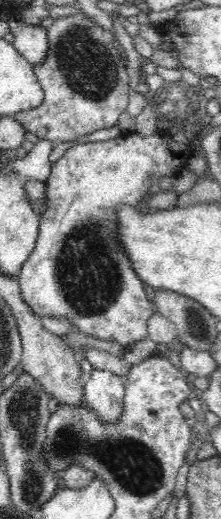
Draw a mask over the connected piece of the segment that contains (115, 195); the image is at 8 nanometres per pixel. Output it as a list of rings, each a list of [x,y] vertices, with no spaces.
[[[160,130],[146,137],[142,137],[136,132],[130,134],[126,133],[115,139],[78,143],[67,149],[62,157],[60,157],[56,163],[52,164],[51,175],[45,182],[48,211],[41,216],[35,248],[24,262],[19,276],[17,277],[21,289],[20,293],[22,294],[25,304],[28,305],[31,311],[40,318],[50,317],[70,320],[70,322],[72,322],[72,330],[78,329],[78,331],[82,331],[82,333],[86,333],[86,335],[92,335],[92,337],[96,337],[96,339],[102,339],[102,341],[115,341],[124,348],[128,347],[128,345],[132,345],[132,343],[136,343],[136,341],[146,339],[148,337],[147,322],[155,315],[157,309],[154,307],[150,291],[146,291],[144,285],[142,285],[142,281],[136,279],[136,273],[134,273],[134,269],[132,269],[128,257],[124,255],[124,249],[122,249],[120,243],[118,243],[118,229],[116,229],[118,223],[116,223],[117,215],[114,213],[114,209],[116,206],[122,206],[122,204],[132,206],[144,200],[150,194],[151,176],[156,177],[160,181],[163,179],[172,179],[179,173],[180,169],[184,167],[184,163],[193,149],[195,149],[194,143],[189,143],[189,141],[176,141],[167,135],[166,132]]]

